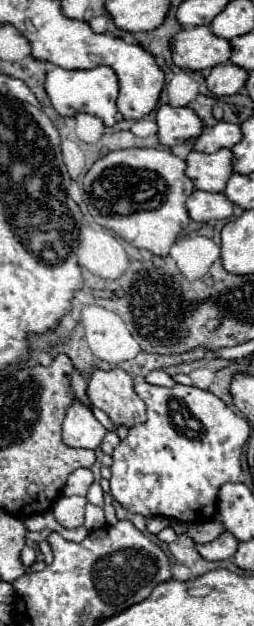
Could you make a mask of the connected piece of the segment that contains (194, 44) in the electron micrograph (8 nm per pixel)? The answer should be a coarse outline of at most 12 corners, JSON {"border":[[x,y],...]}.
{"border":[[208,25],[184,27],[172,63],[204,71],[230,61],[230,43]]}

